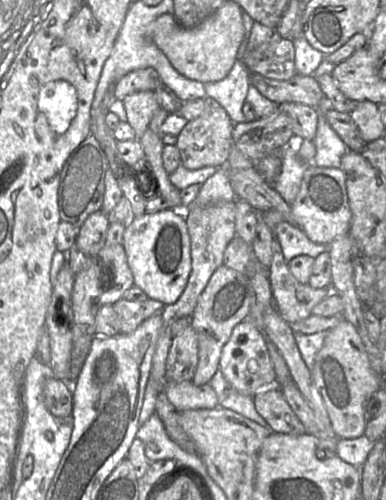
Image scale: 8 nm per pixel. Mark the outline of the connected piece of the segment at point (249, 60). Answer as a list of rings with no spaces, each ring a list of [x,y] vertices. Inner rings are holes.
[[[293,39],[266,42],[251,52],[245,51],[244,63],[251,73],[266,78],[288,80],[297,74]]]

